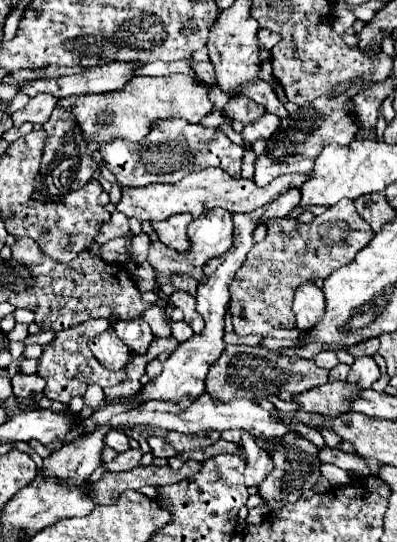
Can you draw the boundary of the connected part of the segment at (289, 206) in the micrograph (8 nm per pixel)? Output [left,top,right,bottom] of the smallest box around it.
[263,189,299,221]

